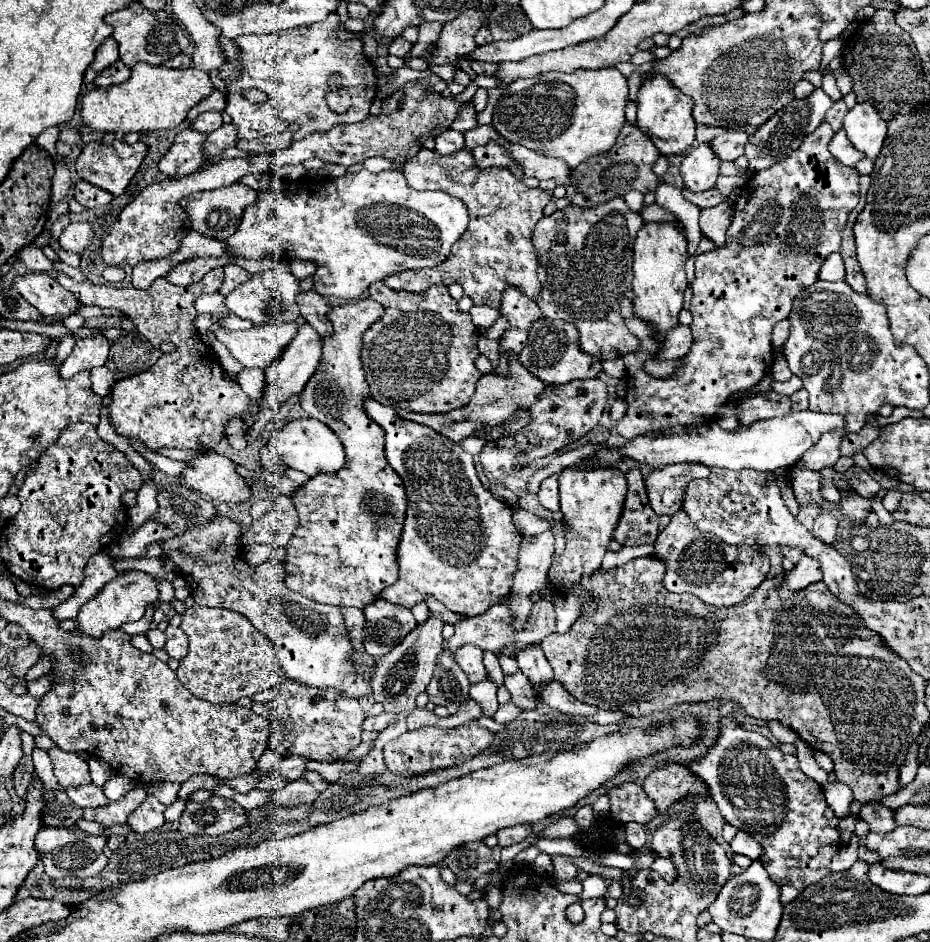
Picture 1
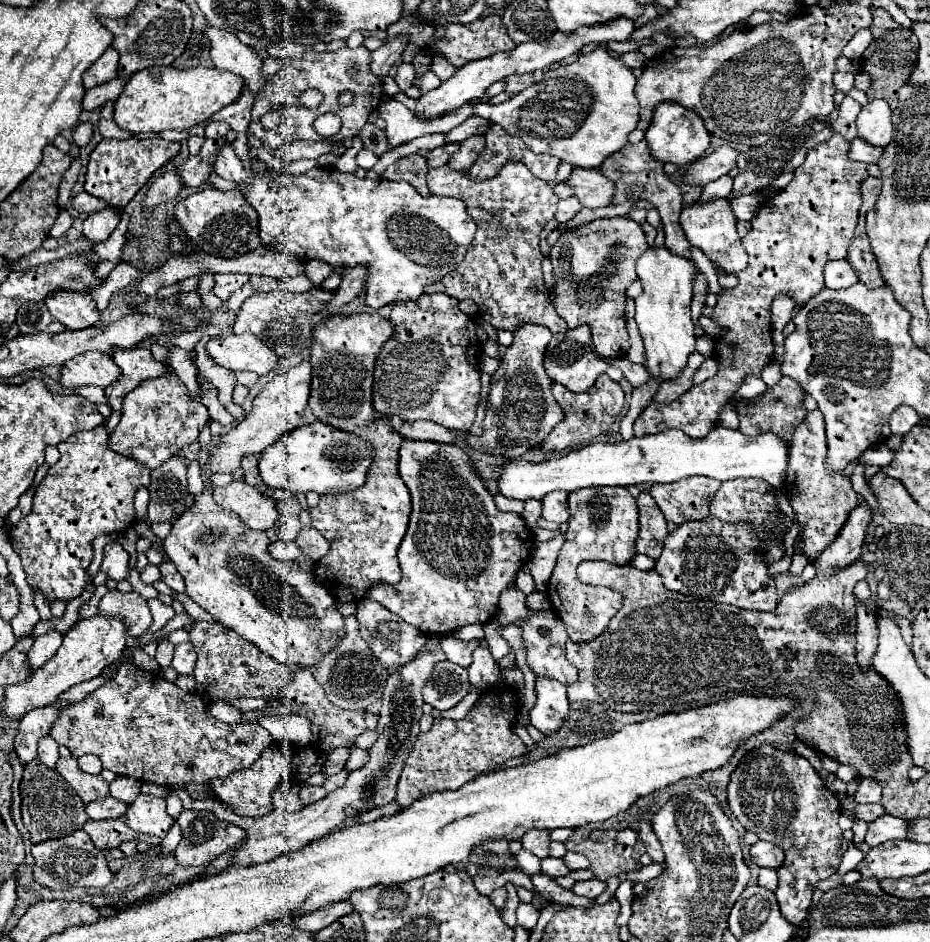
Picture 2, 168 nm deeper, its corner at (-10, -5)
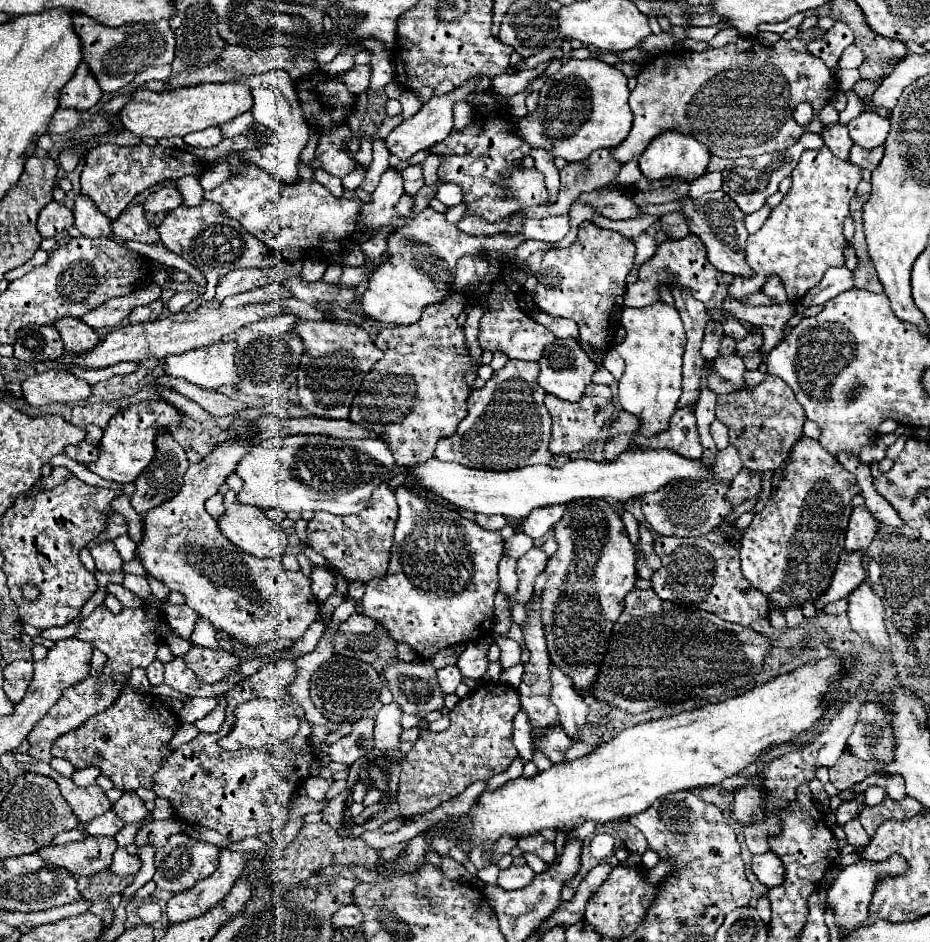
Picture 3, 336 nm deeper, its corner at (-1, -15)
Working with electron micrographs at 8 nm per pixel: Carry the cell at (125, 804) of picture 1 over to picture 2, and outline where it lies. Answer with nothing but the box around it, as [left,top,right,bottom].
[84,817,138,851]

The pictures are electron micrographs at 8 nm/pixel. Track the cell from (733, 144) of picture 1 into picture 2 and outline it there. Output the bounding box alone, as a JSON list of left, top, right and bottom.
[682,145,738,187]

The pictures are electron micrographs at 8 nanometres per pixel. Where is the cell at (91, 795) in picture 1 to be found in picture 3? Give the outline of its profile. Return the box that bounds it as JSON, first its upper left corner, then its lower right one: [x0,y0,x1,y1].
[85,809,125,837]

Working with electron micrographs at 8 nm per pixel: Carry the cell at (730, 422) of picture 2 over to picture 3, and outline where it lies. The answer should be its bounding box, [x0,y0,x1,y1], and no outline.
[711,419,729,449]

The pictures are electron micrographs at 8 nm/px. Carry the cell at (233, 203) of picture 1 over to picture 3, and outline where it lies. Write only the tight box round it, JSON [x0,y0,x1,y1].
[157,201,275,289]

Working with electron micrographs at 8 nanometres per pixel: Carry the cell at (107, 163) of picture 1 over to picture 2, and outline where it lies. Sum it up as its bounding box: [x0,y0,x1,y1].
[84,137,180,209]

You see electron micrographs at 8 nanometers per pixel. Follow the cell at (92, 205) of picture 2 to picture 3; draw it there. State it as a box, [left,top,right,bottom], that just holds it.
[37,201,73,239]

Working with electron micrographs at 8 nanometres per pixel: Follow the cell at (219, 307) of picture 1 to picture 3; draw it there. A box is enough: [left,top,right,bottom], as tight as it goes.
[111,205,161,245]

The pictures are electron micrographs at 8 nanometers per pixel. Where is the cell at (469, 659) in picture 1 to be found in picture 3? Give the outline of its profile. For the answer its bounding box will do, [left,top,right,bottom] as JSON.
[457,641,489,681]

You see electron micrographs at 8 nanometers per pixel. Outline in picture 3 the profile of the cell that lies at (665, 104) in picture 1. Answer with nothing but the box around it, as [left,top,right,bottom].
[639,131,711,179]

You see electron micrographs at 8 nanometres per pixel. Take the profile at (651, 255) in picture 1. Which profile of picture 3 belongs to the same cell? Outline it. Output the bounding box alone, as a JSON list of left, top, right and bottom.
[613,301,685,435]

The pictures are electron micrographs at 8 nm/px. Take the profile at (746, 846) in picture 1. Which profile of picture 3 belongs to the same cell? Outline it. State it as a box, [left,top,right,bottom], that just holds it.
[749,851,785,889]

